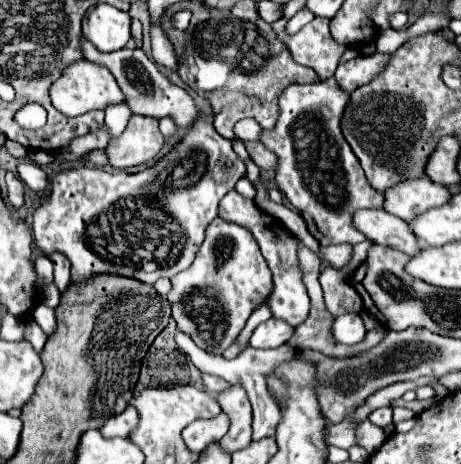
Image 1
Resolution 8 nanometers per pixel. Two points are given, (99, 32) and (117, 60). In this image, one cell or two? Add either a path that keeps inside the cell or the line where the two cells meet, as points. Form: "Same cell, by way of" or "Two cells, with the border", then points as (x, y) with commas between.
Two cells, with the border (82, 35), (86, 36), (96, 46), (96, 49), (102, 53), (111, 53), (112, 51), (128, 47)

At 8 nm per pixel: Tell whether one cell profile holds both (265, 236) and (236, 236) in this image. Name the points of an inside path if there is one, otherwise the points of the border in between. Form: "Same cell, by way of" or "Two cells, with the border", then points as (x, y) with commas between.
Two cells, with the border (219, 216), (224, 221), (245, 227), (254, 236), (273, 277), (273, 291), (270, 293), (269, 298)

